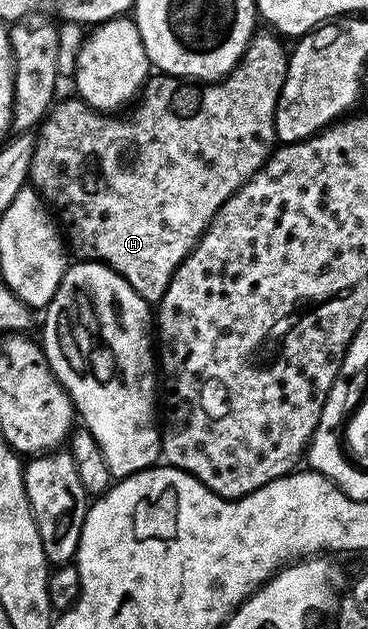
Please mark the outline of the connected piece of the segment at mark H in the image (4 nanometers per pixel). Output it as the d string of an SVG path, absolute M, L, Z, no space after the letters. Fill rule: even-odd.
M258 29L254 33L253 39L247 44L239 64L235 64L235 68L226 78L206 85L204 89L192 81L172 78L170 74L158 73L156 76L150 77L142 86L139 101L132 109L125 112L130 112L130 114L122 113L118 116L113 112L92 110L86 102L81 101L80 97L77 96L72 96L73 98L67 99L66 102L58 101L45 115L39 129L36 131L34 156L31 158L28 181L33 189L55 211L56 217L67 235L68 249L72 253L74 250L78 259L104 262L119 276L125 277L128 284L131 284L131 287L143 300L150 304L160 303L163 292L167 292L167 284L171 284L171 276L175 276L179 264L183 264L183 260L193 251L197 241L205 235L205 229L209 226L209 221L219 212L219 208L224 202L269 159L269 155L273 153L278 145L279 141L275 130L276 104L279 100L280 90L283 88L284 78L287 76L289 60L287 46L285 48L284 44L286 45L272 29Z

